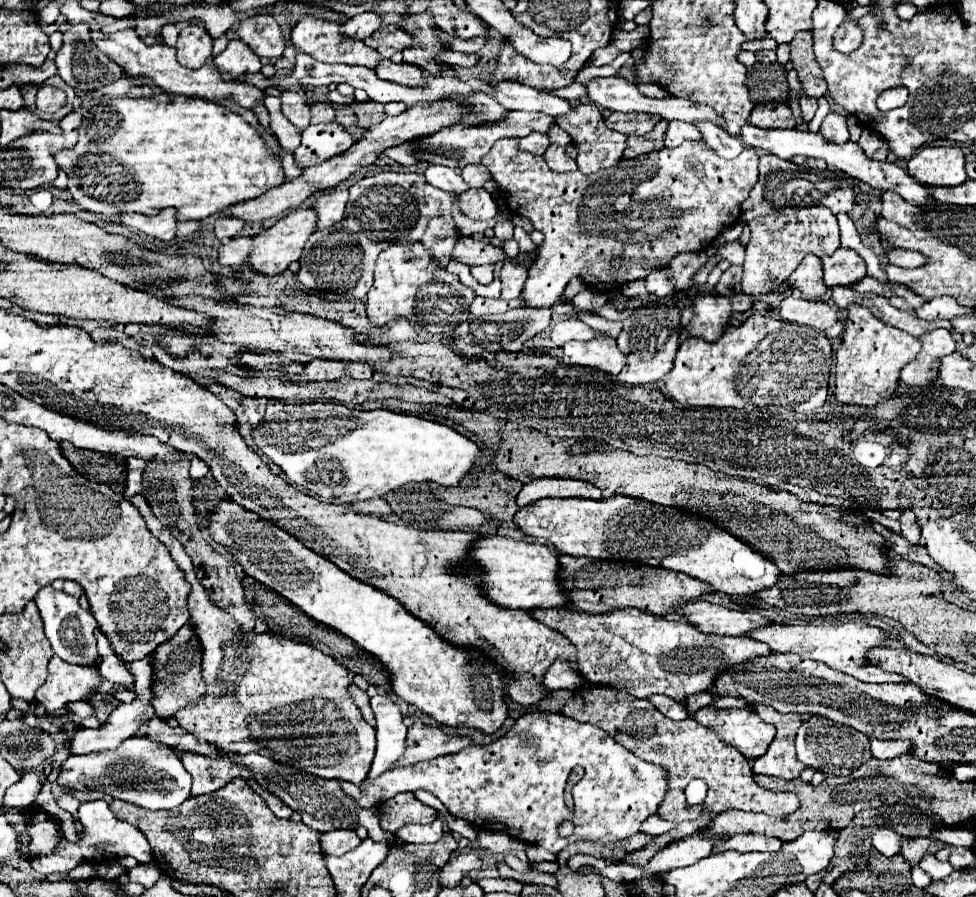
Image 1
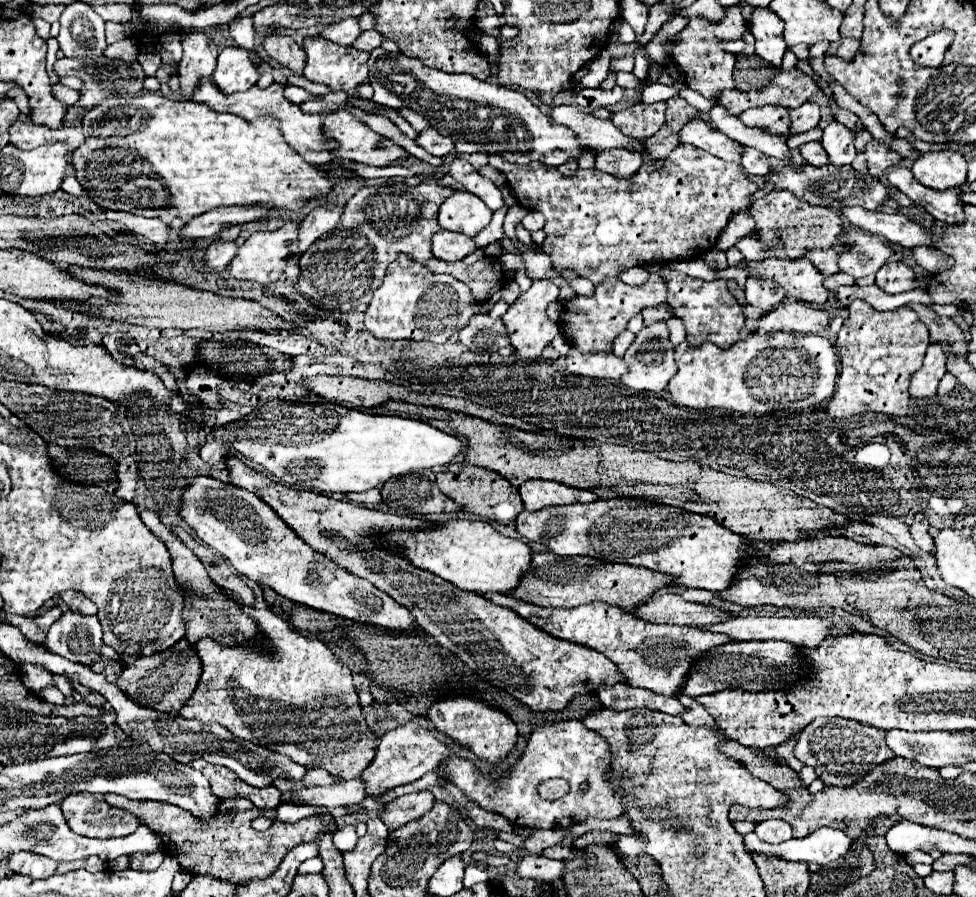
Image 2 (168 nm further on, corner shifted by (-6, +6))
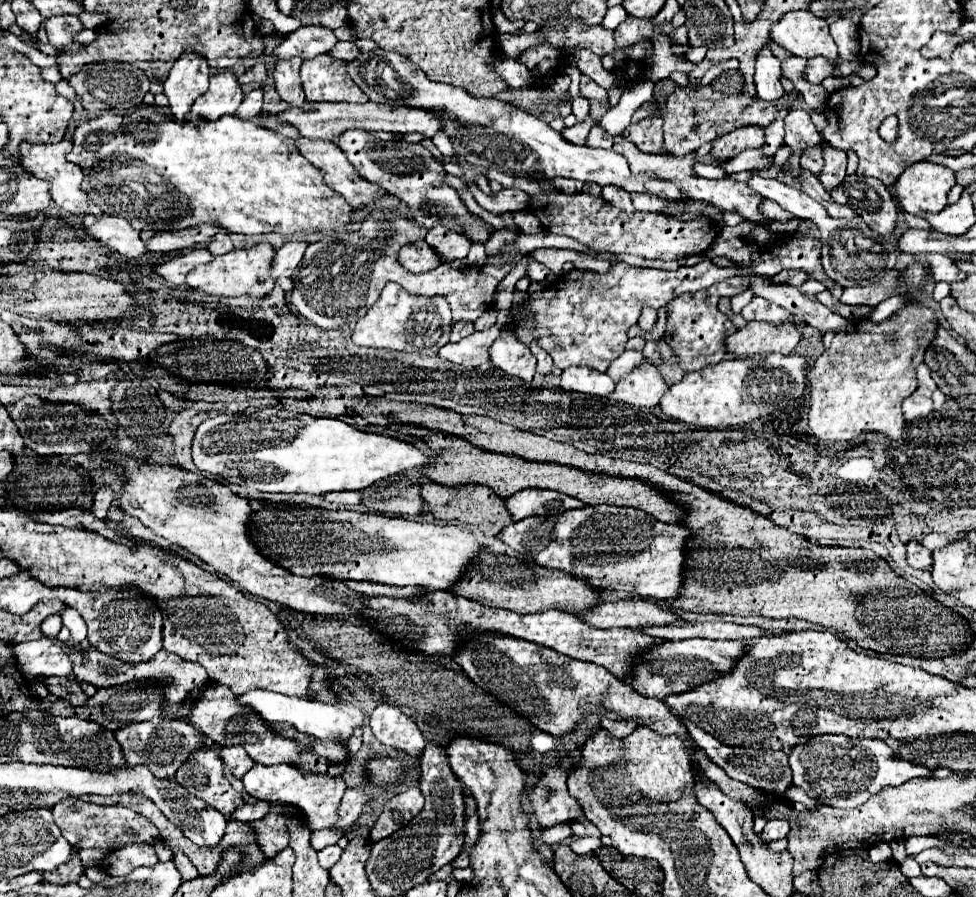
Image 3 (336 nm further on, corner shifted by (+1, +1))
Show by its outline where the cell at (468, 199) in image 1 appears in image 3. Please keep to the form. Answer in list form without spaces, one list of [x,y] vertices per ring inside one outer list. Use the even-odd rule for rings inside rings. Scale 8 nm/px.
[[[437,223],[433,225],[429,231],[427,231],[427,237],[425,241],[437,249],[437,253],[447,261],[451,263],[453,259],[461,259],[469,253],[469,247],[471,247],[471,241],[467,235],[463,233],[455,233],[451,229],[447,229],[445,225]]]

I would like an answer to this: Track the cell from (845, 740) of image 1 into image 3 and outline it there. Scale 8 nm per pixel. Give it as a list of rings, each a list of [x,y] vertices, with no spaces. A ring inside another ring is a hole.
[[[819,735],[793,747],[789,755],[793,783],[823,805],[853,809],[887,785],[901,785],[913,777],[929,777],[931,771],[895,757],[893,749],[879,739],[849,739],[843,735]]]

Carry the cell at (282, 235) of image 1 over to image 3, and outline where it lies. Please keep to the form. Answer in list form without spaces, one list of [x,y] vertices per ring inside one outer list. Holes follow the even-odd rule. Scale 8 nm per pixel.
[[[257,243],[251,249],[235,249],[227,255],[215,257],[207,265],[199,265],[187,275],[187,285],[201,289],[209,295],[253,295],[265,297],[271,293],[275,281],[271,281],[271,261],[275,259],[275,249],[269,243]]]

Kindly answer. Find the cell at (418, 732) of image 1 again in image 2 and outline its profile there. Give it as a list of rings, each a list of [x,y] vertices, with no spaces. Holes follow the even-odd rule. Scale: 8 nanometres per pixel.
[[[404,724],[398,726],[396,730],[386,732],[380,738],[380,746],[376,750],[376,756],[372,760],[372,764],[362,772],[360,780],[364,782],[366,794],[368,796],[380,796],[396,786],[404,786],[410,784],[414,780],[420,780],[424,774],[436,770],[436,766],[450,754],[450,746],[438,742],[432,732],[416,726],[416,724]]]

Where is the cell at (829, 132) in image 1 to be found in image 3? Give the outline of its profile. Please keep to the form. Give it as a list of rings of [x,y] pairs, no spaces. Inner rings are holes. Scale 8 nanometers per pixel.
[[[821,143],[823,147],[823,159],[825,167],[819,173],[819,181],[825,189],[833,189],[845,179],[845,167],[847,167],[847,153],[839,149],[831,149],[831,145]]]

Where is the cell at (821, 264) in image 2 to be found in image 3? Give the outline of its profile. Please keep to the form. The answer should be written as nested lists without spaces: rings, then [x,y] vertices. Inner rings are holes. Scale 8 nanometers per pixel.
[[[783,269],[783,273],[777,273],[773,277],[773,283],[789,283],[789,285],[797,285],[801,287],[807,281],[807,273],[803,273],[803,269]]]

